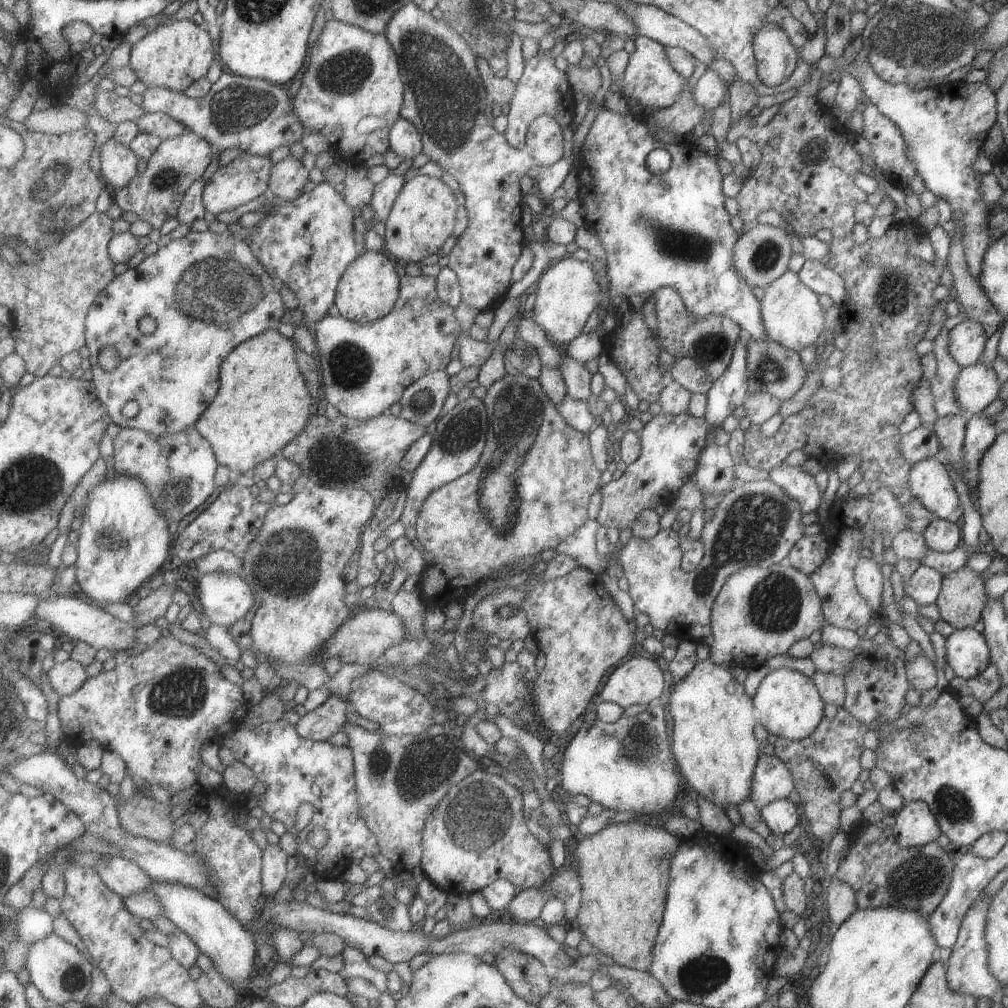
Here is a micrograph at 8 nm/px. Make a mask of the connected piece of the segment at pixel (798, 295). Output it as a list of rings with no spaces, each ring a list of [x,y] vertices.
[[[787,269],[781,276],[770,282],[759,301],[761,320],[769,340],[794,350],[796,353],[805,346],[820,348],[818,338],[824,329],[825,312],[817,303],[818,294],[807,288],[797,273]]]

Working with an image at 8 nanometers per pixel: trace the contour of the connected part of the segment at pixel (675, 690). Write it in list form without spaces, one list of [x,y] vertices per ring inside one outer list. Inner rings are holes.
[[[709,657],[695,663],[688,673],[671,686],[668,697],[668,710],[673,720],[670,747],[684,785],[690,786],[699,797],[709,799],[722,809],[725,804],[736,806],[750,793],[753,769],[760,755],[757,749],[758,740],[753,734],[757,715],[752,700],[747,697],[743,685],[735,681],[727,668],[713,664]]]

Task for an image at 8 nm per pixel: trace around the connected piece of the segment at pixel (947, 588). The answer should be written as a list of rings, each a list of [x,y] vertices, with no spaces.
[[[963,565],[942,577],[935,606],[938,618],[955,629],[973,627],[981,618],[986,590],[981,575]]]

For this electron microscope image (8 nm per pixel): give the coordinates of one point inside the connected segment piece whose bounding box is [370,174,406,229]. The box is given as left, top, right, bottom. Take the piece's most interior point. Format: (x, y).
(385, 194)

